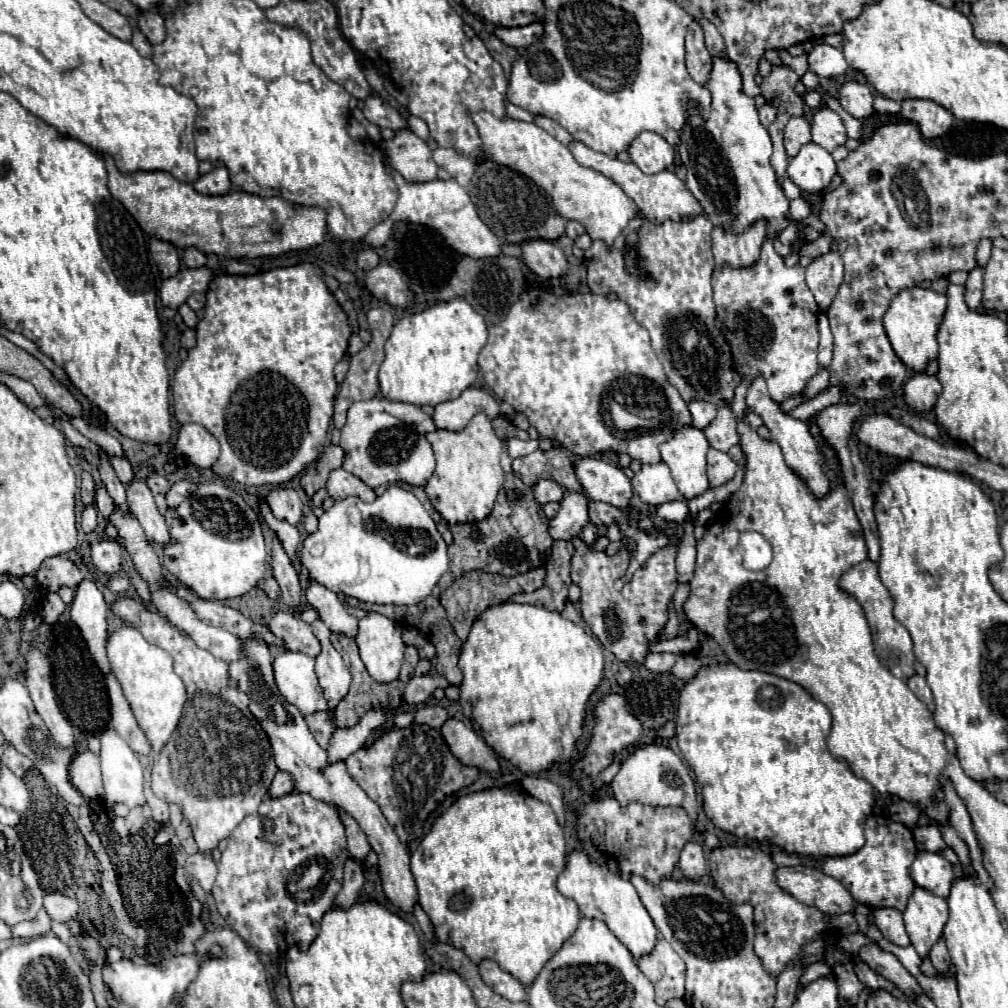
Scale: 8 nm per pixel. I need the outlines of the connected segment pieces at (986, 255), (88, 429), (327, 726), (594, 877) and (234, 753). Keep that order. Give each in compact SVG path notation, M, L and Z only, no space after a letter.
M982 240L976 248L976 266L984 266L990 260L990 252L992 252L992 242Z
M68 418L68 420L70 420L86 438L90 438L90 440L96 442L96 444L100 444L106 452L110 452L110 454L114 454L114 456L124 456L120 442L118 442L114 436L110 436L108 432L98 430L96 426L92 426L88 418Z
M314 712L314 714L306 716L306 724L312 730L314 738L320 742L320 746L326 748L332 734L334 734L334 730L336 730L332 716L328 712Z
M574 850L568 856L564 872L558 876L558 890L578 904L582 916L602 920L610 928L610 932L632 952L634 958L640 958L654 950L658 930L644 904L640 902L636 888L628 880L612 874L608 866L598 866L582 850Z
M120 596L118 600L114 600L112 614L124 620L126 624L134 626L138 632L142 632L142 636L150 644L156 644L166 652L170 652L174 658L174 672L186 684L188 700L184 704L178 728L152 766L152 792L158 798L180 806L184 820L192 828L200 854L212 854L218 848L218 842L230 836L234 826L238 826L246 816L258 812L262 798L268 794L268 786L274 774L278 772L272 758L268 734L262 730L260 722L250 714L248 696L236 686L232 686L228 676L228 664L216 660L208 650L198 648L194 640L176 626L172 626L166 616L150 610L140 598L128 598L128 596Z

